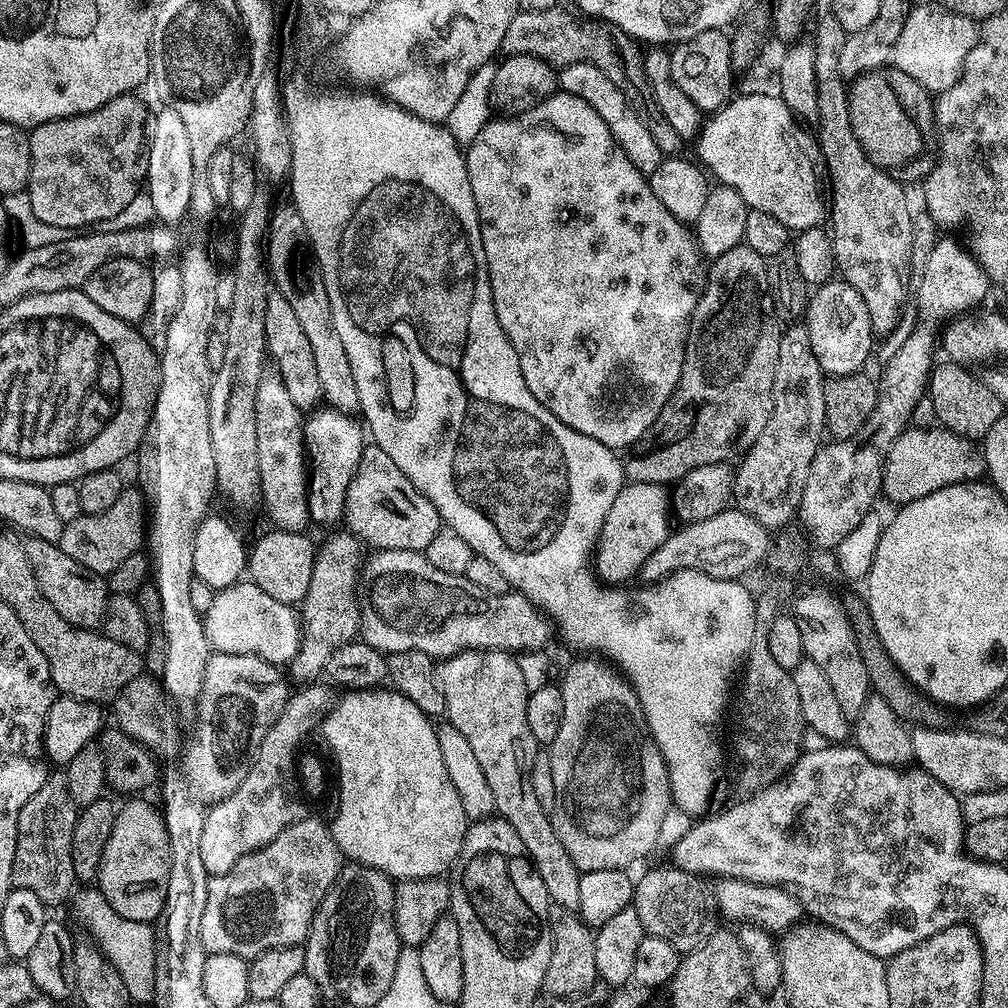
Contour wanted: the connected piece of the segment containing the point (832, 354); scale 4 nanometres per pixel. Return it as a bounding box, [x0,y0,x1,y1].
[802,278,874,377]

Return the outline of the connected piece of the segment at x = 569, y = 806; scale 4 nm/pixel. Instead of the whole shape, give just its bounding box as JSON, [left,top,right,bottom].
[548,659,673,872]

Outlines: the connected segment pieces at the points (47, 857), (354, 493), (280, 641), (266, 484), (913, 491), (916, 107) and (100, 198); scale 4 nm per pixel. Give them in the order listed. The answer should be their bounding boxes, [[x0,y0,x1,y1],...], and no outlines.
[[12,774,78,906],[342,442,442,552],[202,582,300,666],[256,374,310,532],[882,426,985,506],[848,66,934,181],[26,94,150,230]]

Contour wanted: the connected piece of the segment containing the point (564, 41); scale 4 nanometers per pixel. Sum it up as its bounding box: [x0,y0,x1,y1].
[501,6,686,157]

